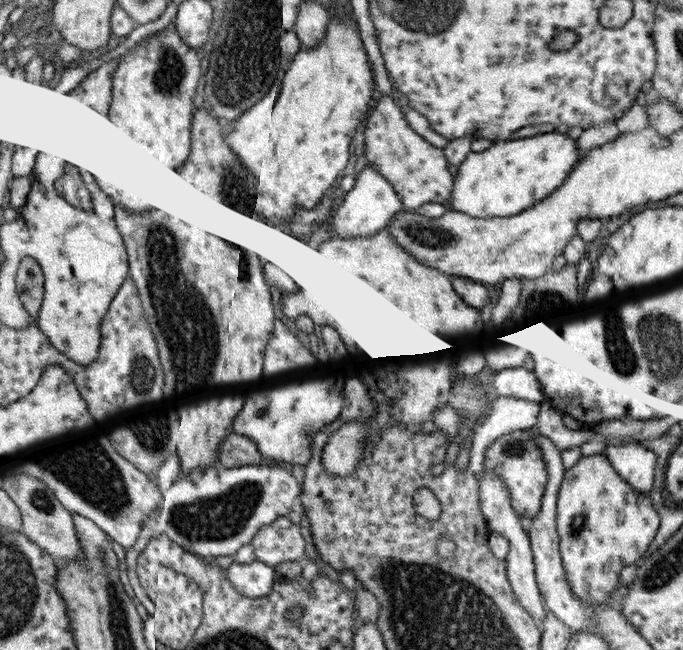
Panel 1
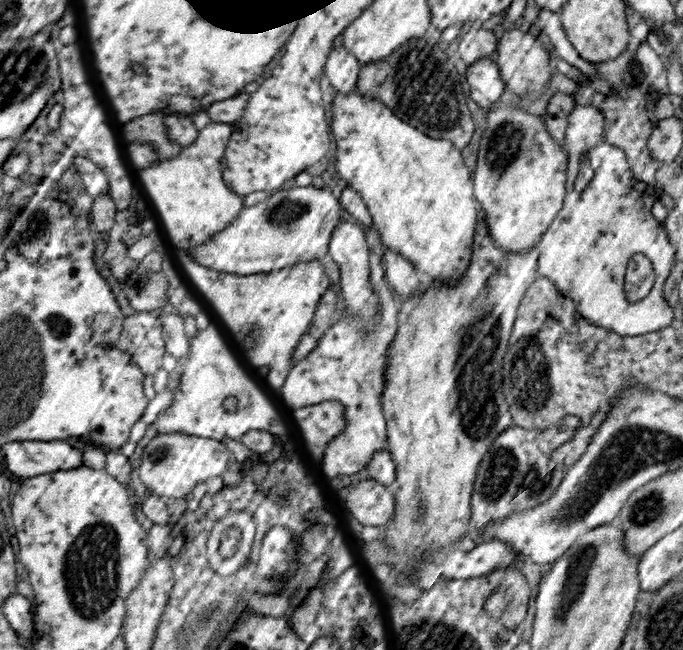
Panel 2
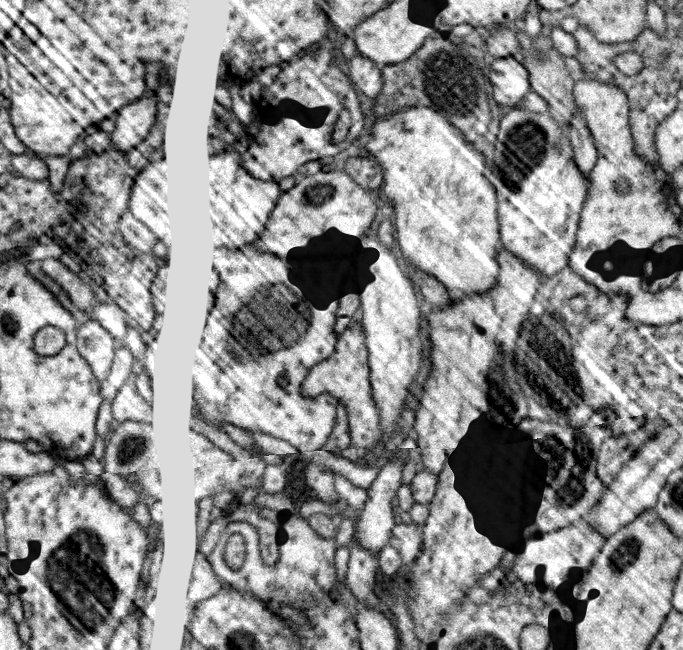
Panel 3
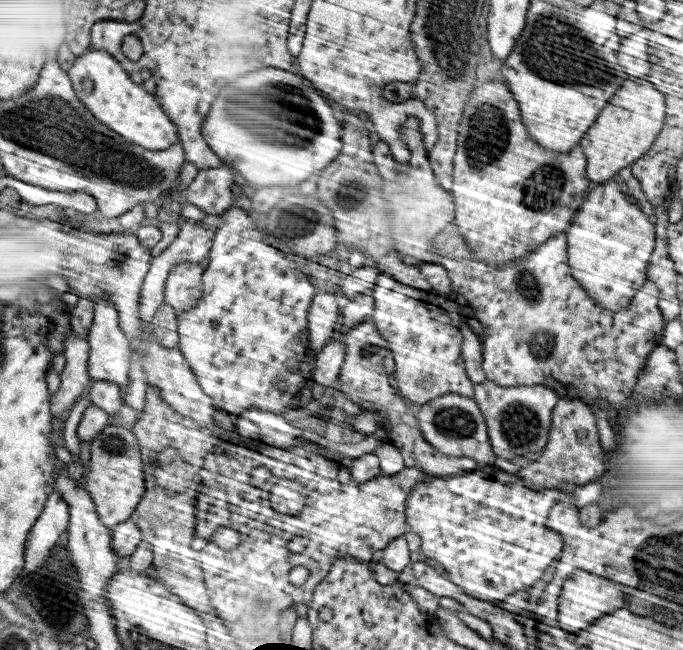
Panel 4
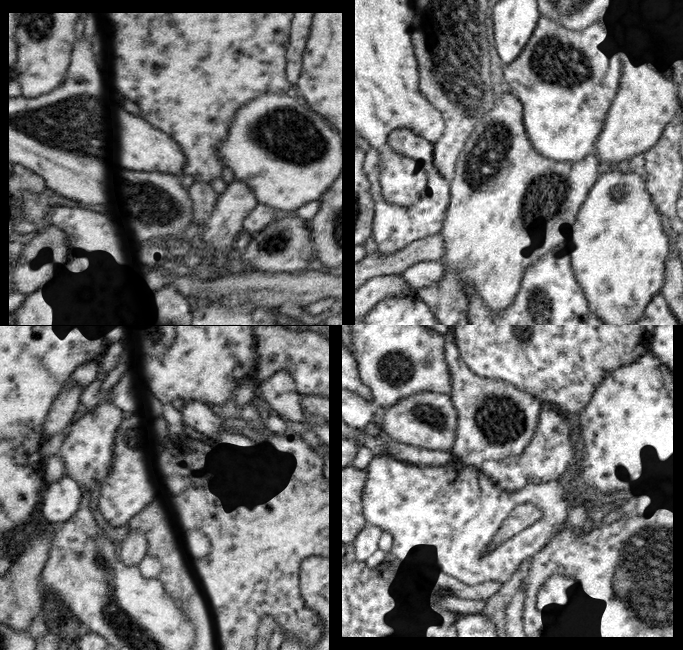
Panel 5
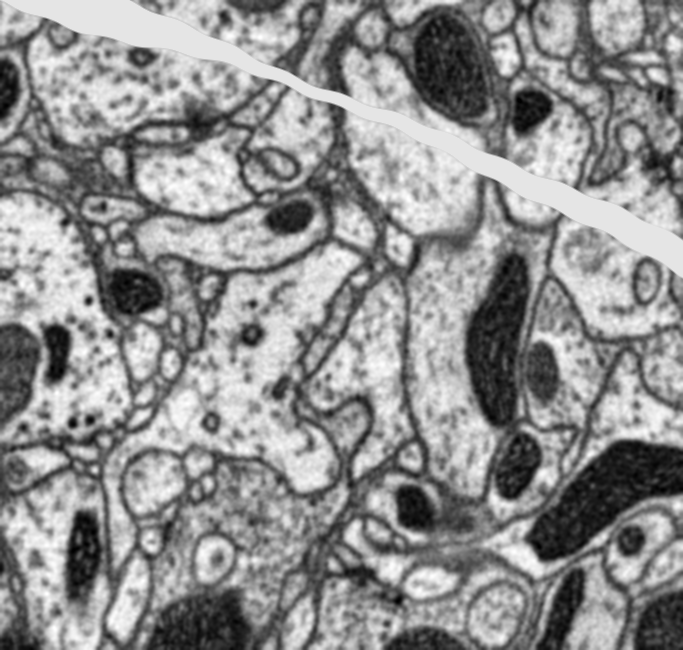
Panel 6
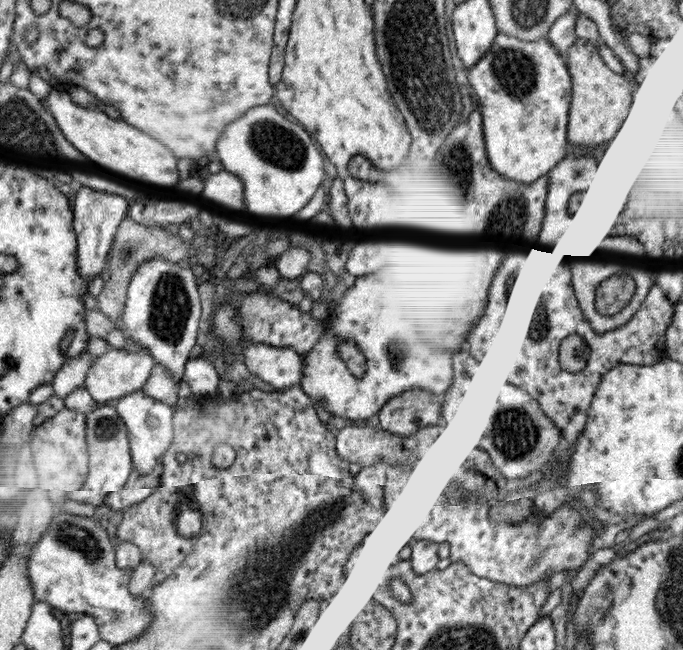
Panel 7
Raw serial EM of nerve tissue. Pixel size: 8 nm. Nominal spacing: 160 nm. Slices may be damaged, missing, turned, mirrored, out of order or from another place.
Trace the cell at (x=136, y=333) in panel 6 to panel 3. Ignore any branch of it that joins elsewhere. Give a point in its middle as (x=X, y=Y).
(x=94, y=343)

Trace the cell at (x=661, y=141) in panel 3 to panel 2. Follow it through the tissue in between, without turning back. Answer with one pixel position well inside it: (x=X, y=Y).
(x=666, y=140)

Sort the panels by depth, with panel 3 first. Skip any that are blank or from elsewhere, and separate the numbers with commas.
3, 2, 6, 1, 7, 5, 4

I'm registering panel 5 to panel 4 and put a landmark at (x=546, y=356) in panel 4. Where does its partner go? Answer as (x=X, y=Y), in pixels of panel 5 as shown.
(x=529, y=344)

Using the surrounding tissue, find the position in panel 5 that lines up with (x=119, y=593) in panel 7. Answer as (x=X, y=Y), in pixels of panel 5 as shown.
(x=122, y=604)

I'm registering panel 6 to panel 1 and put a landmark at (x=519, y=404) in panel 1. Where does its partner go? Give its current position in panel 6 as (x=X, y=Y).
(x=141, y=417)

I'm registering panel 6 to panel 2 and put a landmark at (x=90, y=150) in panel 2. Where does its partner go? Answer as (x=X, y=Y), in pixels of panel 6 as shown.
(x=72, y=169)

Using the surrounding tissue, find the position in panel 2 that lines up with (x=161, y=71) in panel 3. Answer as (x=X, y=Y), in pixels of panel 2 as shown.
(x=168, y=86)

